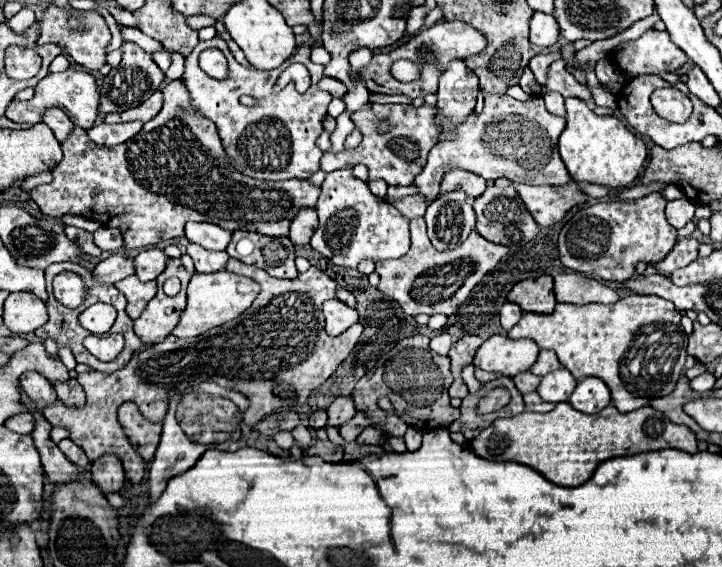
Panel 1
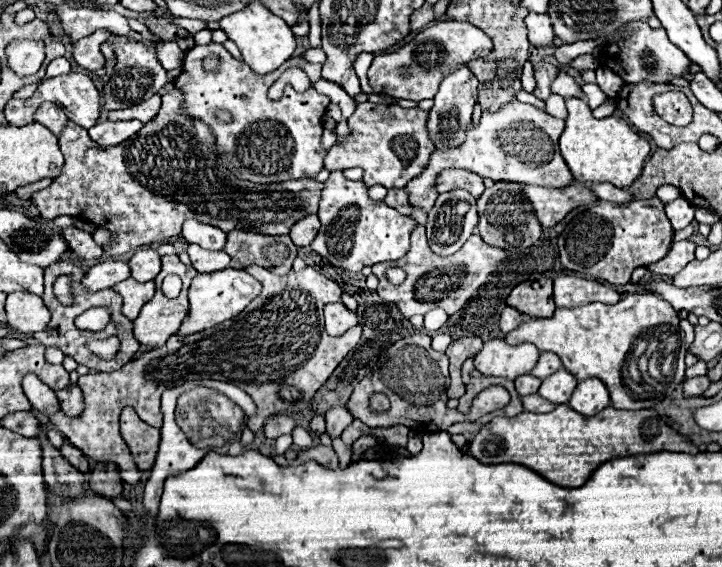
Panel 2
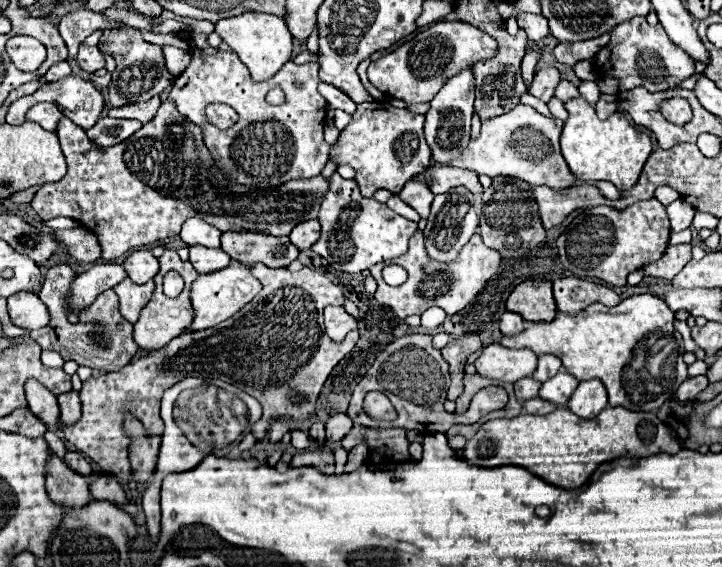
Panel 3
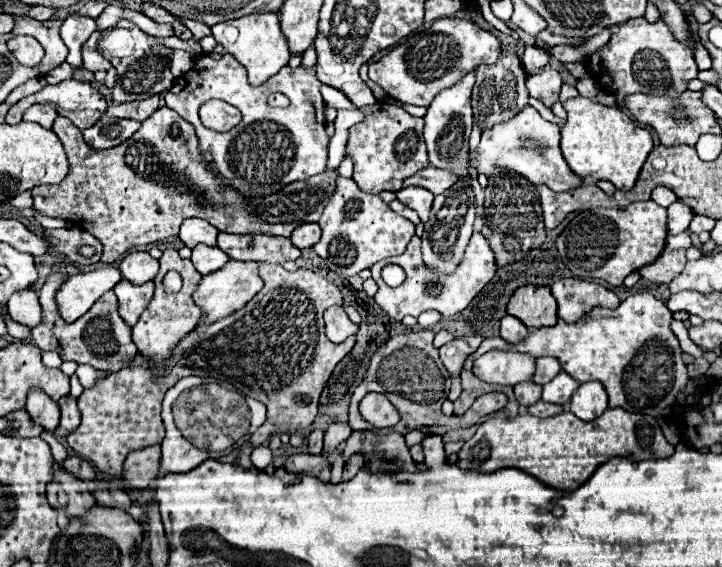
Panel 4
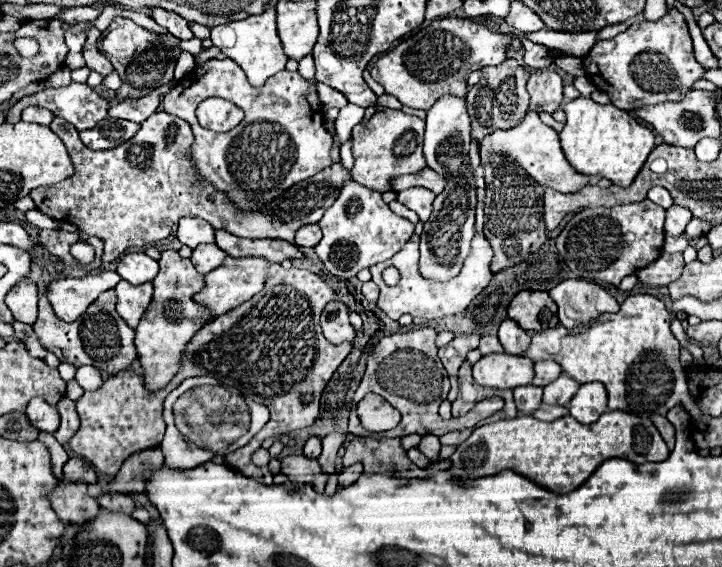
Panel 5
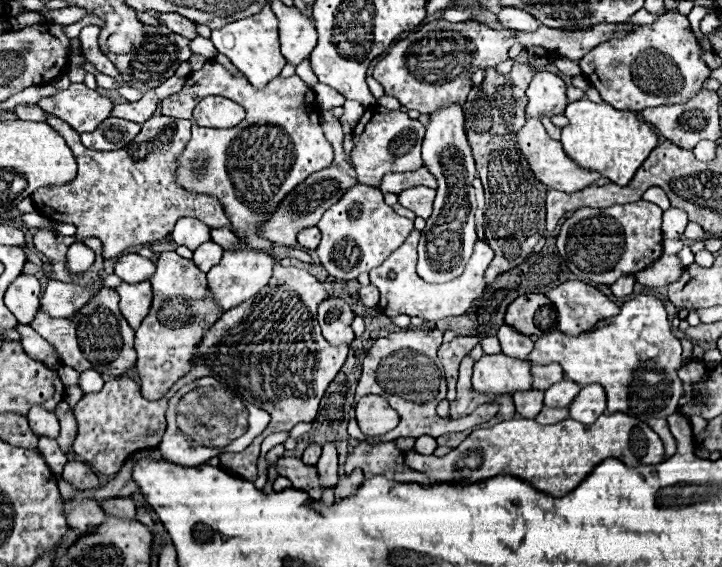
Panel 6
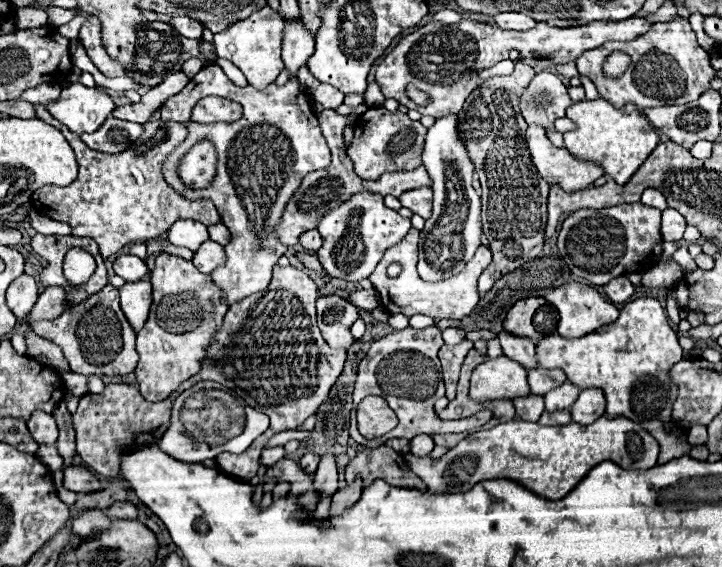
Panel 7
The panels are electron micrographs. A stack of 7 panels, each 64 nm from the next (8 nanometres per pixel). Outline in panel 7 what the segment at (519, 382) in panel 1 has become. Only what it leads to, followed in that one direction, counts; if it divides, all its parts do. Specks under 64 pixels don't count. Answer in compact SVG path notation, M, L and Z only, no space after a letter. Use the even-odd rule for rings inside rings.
M526 396L526 398L514 398L512 400L516 406L516 414L522 420L538 420L540 412L544 412L544 398L542 396Z

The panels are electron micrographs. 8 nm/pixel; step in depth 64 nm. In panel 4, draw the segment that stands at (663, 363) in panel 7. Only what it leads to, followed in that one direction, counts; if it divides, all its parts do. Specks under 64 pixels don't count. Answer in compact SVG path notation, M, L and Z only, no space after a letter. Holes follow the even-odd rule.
M634 294L628 296L616 310L606 310L606 308L592 310L588 316L584 316L584 322L566 324L564 320L558 320L558 324L552 328L534 328L534 332L530 332L528 338L520 344L508 344L498 336L486 338L472 354L472 358L475 360L491 349L520 350L536 359L540 356L552 356L560 360L562 370L572 378L576 378L578 382L592 382L592 380L602 382L610 396L610 408L620 406L620 408L628 408L630 412L644 412L658 416L662 414L664 408L674 406L678 394L686 388L690 380L686 372L686 364L680 358L682 350L678 338L670 330L670 322L672 322L672 312L666 308L664 302L660 302L652 294Z

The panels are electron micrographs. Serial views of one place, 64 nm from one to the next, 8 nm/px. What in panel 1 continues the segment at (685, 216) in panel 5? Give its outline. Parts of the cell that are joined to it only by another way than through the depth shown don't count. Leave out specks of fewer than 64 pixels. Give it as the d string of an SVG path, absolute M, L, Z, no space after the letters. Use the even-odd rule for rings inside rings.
M688 198L670 200L666 204L666 218L676 230L684 228L694 218L694 208L696 208L696 204L692 200L688 200Z

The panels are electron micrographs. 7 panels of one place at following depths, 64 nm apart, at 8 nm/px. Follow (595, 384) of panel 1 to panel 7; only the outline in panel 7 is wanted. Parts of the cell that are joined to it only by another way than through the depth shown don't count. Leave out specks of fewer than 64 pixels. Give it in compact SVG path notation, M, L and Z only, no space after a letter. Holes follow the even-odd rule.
M586 388L580 392L578 400L570 408L572 422L580 424L592 424L606 412L606 400L604 394L598 388Z

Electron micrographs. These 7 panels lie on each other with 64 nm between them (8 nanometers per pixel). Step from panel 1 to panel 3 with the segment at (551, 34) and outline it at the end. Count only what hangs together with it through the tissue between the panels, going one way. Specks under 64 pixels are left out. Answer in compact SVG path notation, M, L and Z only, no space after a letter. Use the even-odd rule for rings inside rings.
M520 12L516 14L516 22L520 28L524 28L524 32L528 34L530 40L538 42L546 36L550 36L550 30L548 30L548 20L540 14L530 14L530 12Z

